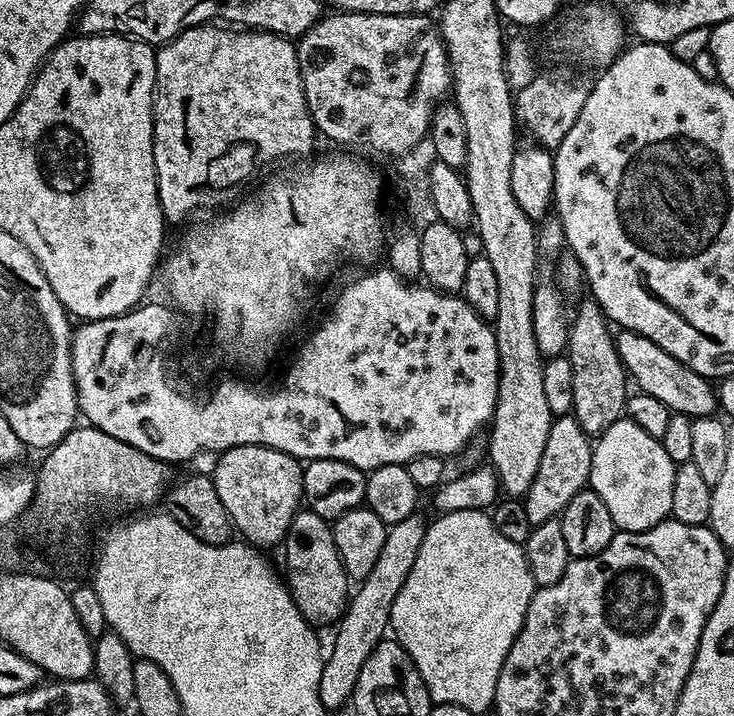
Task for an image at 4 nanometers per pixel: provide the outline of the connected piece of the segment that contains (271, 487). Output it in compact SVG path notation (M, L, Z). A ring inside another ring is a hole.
M261 444L234 446L215 457L216 469L210 472L214 490L230 514L232 527L240 532L247 543L260 550L281 543L290 530L290 522L297 519L296 511L302 508L304 498L304 464L282 450L267 448Z

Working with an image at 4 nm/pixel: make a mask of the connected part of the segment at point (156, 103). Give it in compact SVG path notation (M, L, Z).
M202 24L199 28L187 28L168 43L159 45L156 52L156 91L152 97L152 149L158 182L158 198L164 211L165 221L184 220L191 212L199 210L215 198L216 192L228 192L244 184L256 172L259 164L280 160L283 156L313 155L312 147L318 141L316 124L306 106L306 94L302 86L302 74L296 57L296 44L289 37L277 36L275 32L263 30L233 30L228 26Z

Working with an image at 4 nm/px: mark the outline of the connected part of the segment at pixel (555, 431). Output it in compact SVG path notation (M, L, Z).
M572 414L553 419L550 438L546 438L546 450L542 450L542 462L538 462L538 474L534 474L534 482L530 482L530 490L522 498L532 525L557 519L566 510L570 498L585 491L593 447L593 441L583 432Z

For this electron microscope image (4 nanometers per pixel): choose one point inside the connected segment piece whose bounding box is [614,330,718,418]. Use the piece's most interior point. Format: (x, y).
(683, 391)

